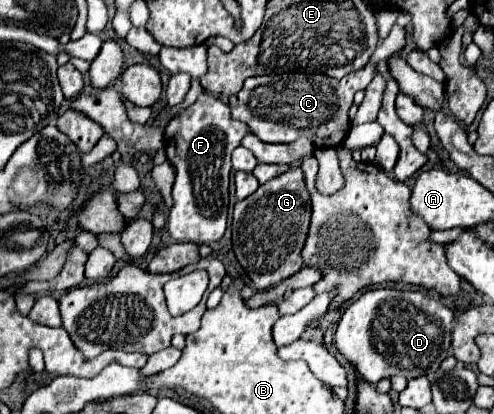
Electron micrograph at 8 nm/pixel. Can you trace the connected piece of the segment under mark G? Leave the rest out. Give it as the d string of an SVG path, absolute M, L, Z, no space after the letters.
M291 167L283 175L263 183L253 195L235 203L233 209L233 251L257 291L275 287L301 269L301 247L311 219L311 201L305 191L303 171Z

